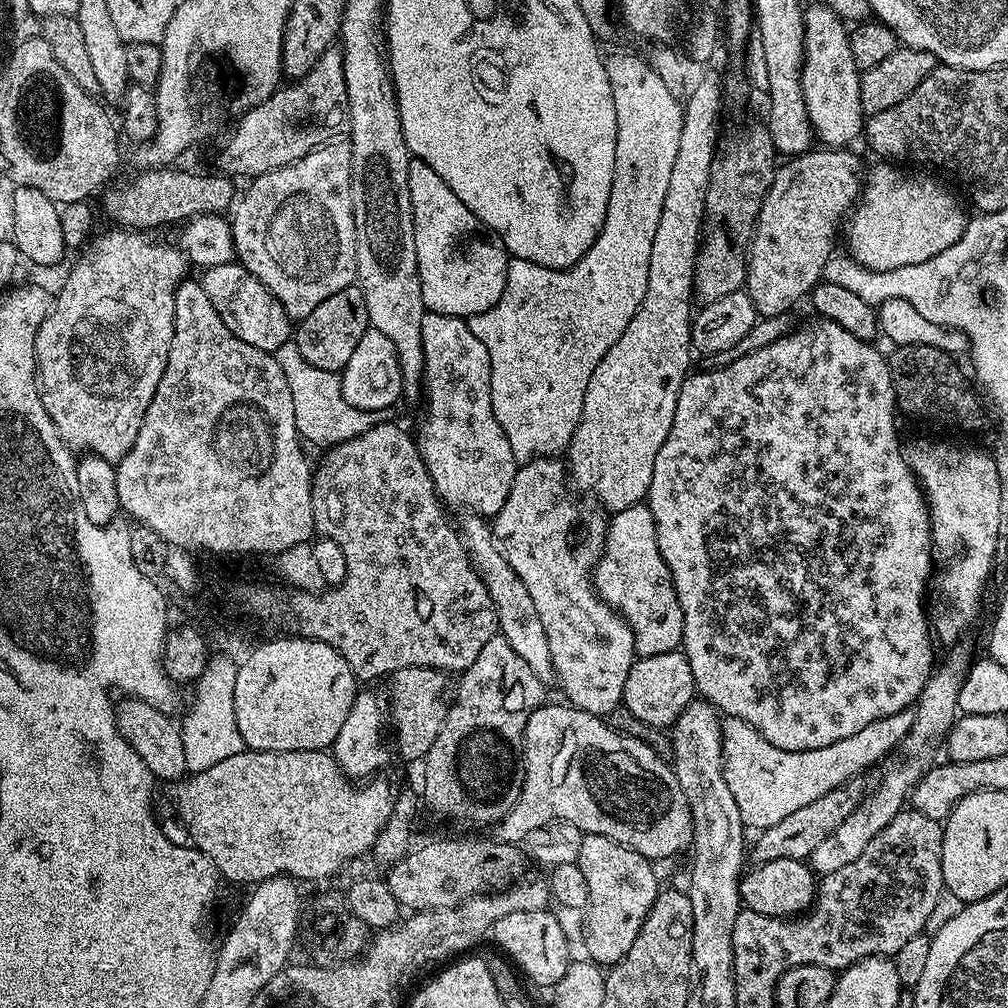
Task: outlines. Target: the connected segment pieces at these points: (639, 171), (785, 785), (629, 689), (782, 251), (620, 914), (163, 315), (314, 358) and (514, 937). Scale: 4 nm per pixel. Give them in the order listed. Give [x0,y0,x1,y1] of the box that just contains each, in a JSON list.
[[467,52,684,465],[724,708,913,830],[622,650,697,729],[746,150,862,317],[578,835,658,966],[34,230,190,462],[294,283,369,374],[490,910,570,986]]

